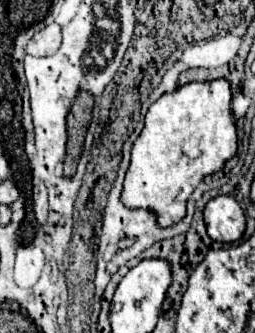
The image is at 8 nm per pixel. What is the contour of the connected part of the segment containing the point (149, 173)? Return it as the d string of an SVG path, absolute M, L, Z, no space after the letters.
M226 80L212 82L190 82L170 94L162 94L146 112L146 122L140 136L132 144L132 158L124 178L122 204L126 208L144 208L156 216L160 228L168 228L180 222L186 214L186 202L194 188L204 176L222 170L224 162L230 160L238 150L238 134L232 116L230 84Z

